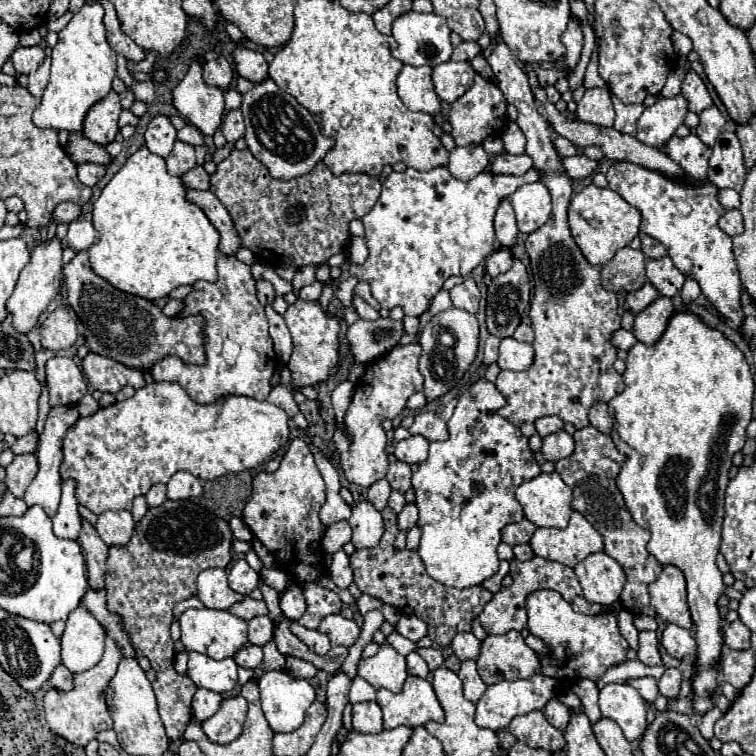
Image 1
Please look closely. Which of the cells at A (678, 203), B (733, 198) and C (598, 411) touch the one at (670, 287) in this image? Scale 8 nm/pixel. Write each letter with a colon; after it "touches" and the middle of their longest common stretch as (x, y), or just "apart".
A: touches (675, 266)
B: apart
C: apart

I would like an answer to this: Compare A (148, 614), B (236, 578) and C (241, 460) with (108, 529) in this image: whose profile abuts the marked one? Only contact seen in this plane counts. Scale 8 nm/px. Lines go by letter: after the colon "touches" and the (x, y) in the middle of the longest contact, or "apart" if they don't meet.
A: touches (128, 541)
B: apart
C: touches (113, 510)

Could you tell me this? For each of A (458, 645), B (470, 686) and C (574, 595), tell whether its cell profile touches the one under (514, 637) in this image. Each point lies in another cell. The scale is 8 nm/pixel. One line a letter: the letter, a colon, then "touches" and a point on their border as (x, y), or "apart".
A: touches (479, 650)
B: touches (479, 674)
C: touches (505, 632)

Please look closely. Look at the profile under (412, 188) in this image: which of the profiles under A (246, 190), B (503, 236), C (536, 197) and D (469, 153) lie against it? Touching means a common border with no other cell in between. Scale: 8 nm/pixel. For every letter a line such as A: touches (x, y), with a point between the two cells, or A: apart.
A: touches (374, 203)
B: touches (493, 219)
C: touches (523, 184)
D: touches (462, 179)

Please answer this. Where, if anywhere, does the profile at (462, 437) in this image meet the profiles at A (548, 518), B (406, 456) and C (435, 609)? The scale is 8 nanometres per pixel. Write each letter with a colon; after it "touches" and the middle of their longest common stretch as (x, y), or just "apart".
A: touches (517, 487)
B: touches (427, 454)
C: touches (439, 581)

